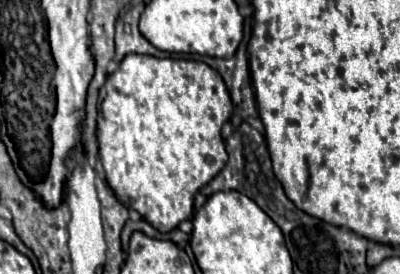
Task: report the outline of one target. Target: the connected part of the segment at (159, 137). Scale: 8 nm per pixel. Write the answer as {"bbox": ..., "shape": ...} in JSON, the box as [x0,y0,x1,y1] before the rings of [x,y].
{"bbox":[96,54,232,230],"shape":[[[128,54],[106,80],[106,98],[100,112],[96,138],[108,186],[126,208],[134,208],[156,230],[174,230],[193,211],[194,194],[208,184],[228,160],[221,128],[232,116],[232,99],[222,76],[208,64],[196,60]]]}

